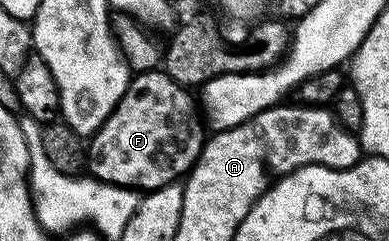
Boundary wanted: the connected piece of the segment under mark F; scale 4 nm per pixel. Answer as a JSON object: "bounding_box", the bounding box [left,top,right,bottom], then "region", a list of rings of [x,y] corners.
{"bounding_box":[88,69,208,191],"region":[[[155,69],[135,74],[116,109],[100,125],[100,129],[88,139],[88,171],[102,183],[117,187],[155,191],[169,183],[181,180],[200,157],[208,138],[199,104],[189,90],[178,83],[165,70]]]}

